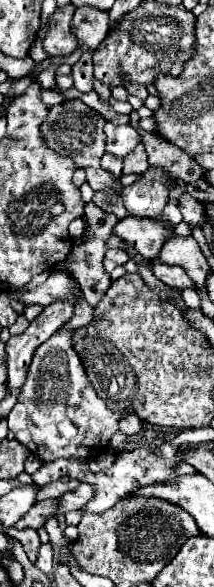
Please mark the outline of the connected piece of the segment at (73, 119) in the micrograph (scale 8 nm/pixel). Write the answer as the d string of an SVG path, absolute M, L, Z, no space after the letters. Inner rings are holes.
M67 100L63 106L49 108L47 120L41 124L43 138L49 148L57 150L63 156L69 156L75 166L87 170L87 182L93 190L115 190L121 192L121 180L115 178L111 172L105 172L99 166L99 154L105 152L105 118L97 112L93 112L89 106L85 106L81 100Z

